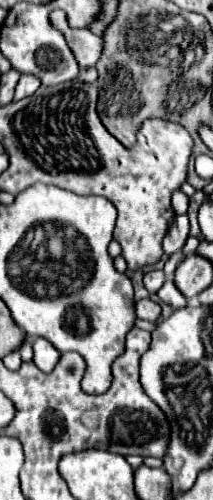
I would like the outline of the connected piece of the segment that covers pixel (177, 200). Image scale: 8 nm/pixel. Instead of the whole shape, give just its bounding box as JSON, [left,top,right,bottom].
[172,190,190,214]

